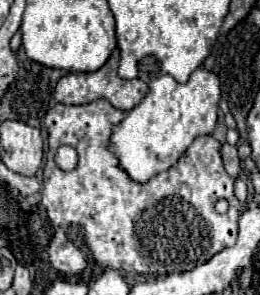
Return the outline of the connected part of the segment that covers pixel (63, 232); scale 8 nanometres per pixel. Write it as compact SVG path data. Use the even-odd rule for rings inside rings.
M97 99L87 105L57 103L45 115L45 127L49 133L49 153L43 169L41 203L45 205L47 217L55 231L47 253L51 267L65 277L77 275L85 267L89 267L85 249L91 251L93 263L109 269L119 269L123 273L135 271L141 275L169 275L195 269L197 265L203 265L213 255L217 255L225 247L235 245L237 241L237 221L241 213L241 203L233 195L233 179L223 169L219 155L221 143L211 135L197 137L173 167L157 173L147 183L137 183L131 181L131 177L121 169L119 159L109 151L113 127L119 125L123 117L125 111L113 107L105 99ZM59 145L73 145L77 149L79 165L75 171L67 173L55 165L53 155ZM217 199L229 201L229 211L225 215L219 215L215 211Z

